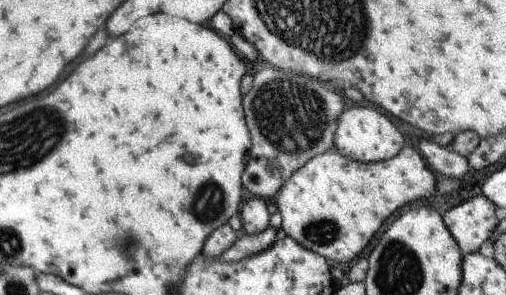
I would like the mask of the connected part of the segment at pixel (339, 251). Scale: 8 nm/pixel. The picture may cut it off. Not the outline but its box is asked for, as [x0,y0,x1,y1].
[272,145,437,264]

